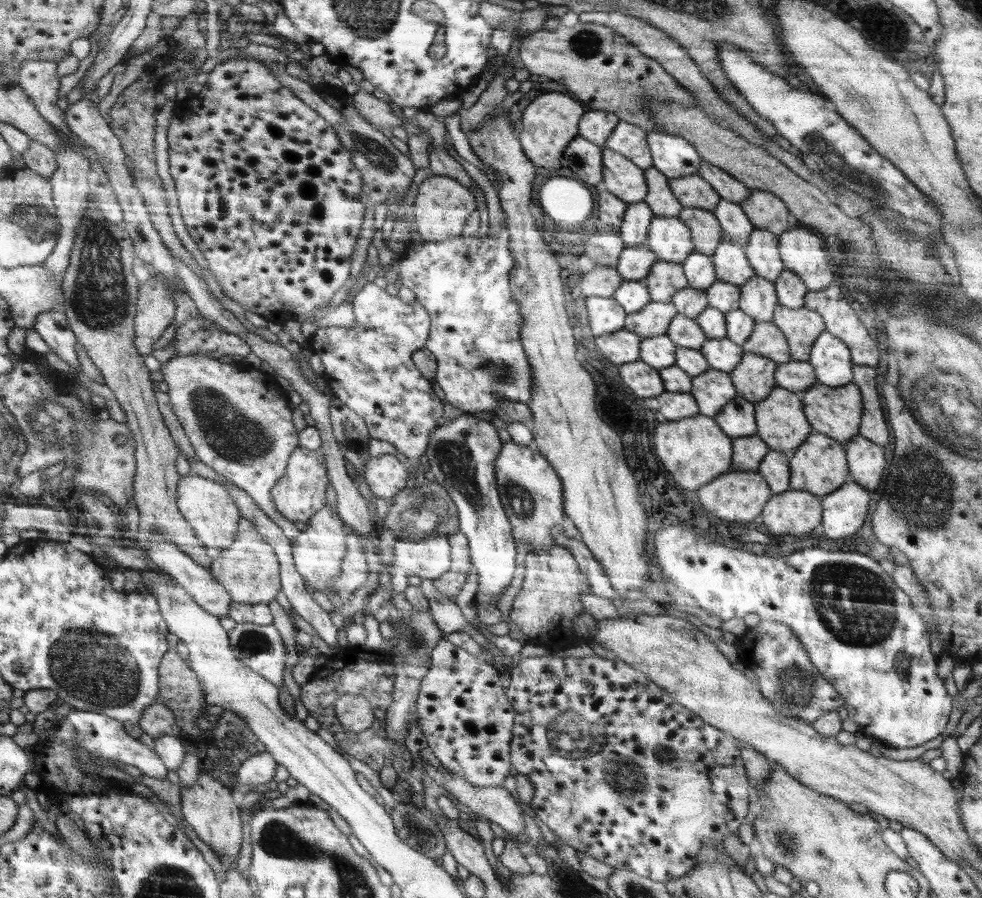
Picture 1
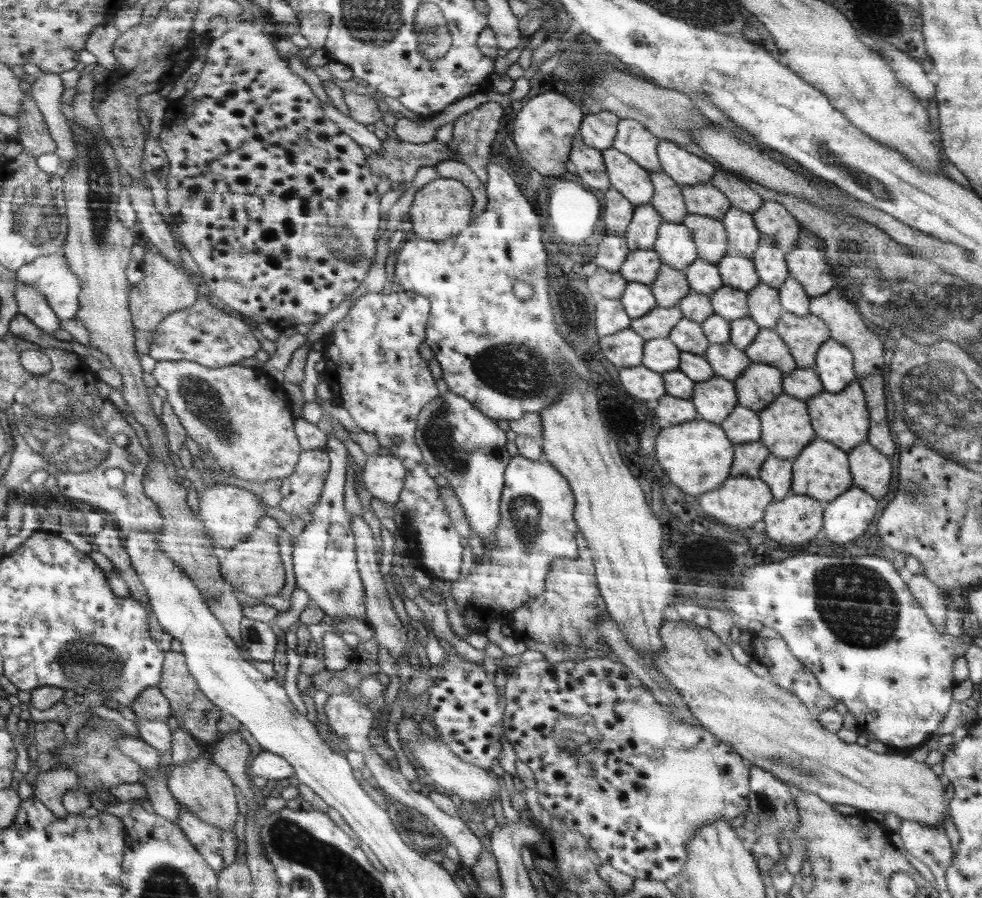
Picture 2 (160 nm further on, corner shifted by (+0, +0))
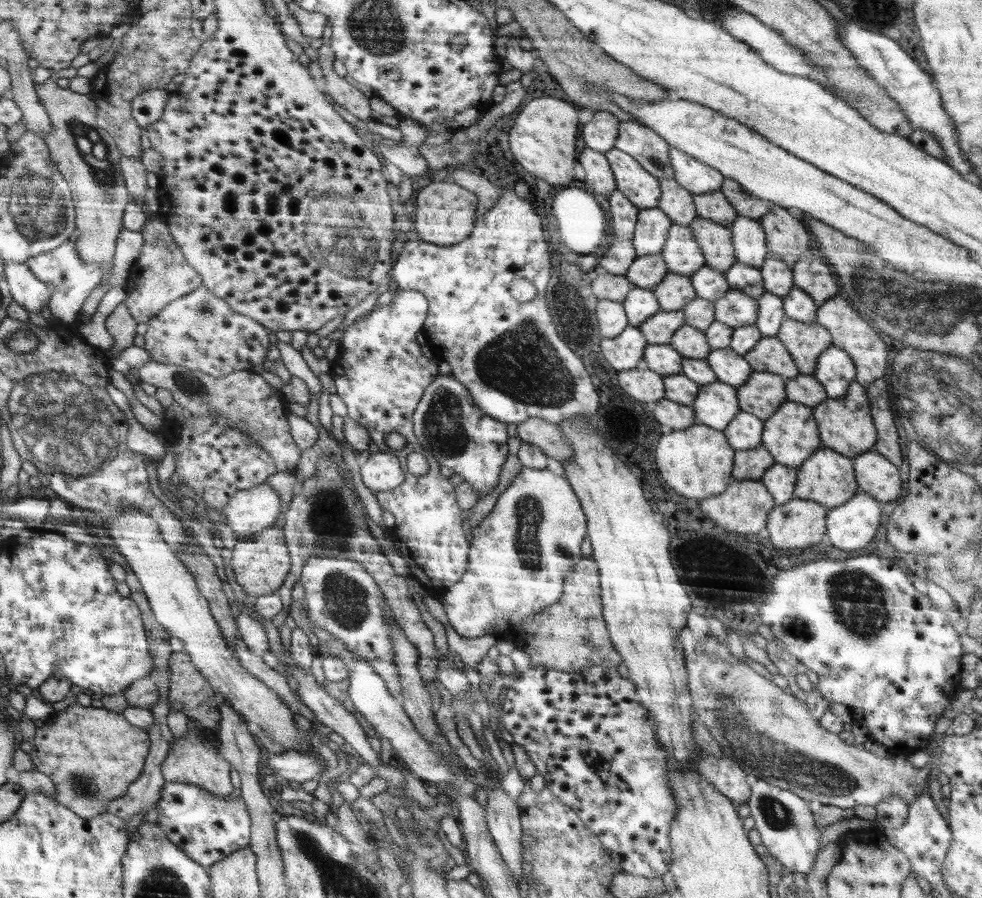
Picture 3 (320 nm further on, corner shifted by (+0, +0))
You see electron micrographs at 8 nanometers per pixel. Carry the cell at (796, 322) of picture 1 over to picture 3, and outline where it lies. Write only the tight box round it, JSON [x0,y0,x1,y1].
[777,318,833,375]

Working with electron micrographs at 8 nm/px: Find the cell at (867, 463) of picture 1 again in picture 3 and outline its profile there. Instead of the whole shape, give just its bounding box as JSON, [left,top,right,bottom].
[854,449,900,502]

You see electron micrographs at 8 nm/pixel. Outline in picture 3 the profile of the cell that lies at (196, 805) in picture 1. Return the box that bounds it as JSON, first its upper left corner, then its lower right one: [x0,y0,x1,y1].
[162,726,232,798]

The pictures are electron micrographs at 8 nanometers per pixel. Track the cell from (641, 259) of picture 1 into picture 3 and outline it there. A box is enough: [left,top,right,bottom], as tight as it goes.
[626,254,670,291]

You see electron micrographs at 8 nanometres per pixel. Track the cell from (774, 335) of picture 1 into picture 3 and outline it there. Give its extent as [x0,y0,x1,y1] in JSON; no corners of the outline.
[743,336,799,380]

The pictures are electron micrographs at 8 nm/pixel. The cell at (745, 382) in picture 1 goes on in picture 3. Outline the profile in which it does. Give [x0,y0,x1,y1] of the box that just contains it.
[738,371,788,421]

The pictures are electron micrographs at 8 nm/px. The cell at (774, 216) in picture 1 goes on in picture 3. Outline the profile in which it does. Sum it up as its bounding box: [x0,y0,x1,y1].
[759,206,808,268]

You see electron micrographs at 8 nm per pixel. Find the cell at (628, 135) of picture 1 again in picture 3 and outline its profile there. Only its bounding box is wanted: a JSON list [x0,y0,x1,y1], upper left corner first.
[616,121,674,179]

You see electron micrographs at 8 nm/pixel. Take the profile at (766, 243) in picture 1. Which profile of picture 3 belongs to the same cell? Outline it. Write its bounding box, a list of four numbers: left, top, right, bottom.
[760,253,795,298]

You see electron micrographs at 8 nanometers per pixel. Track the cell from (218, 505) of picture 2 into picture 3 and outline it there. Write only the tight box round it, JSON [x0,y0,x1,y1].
[224,483,280,540]

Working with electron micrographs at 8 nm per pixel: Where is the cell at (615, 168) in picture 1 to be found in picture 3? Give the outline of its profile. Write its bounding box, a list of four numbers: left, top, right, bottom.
[605,146,662,210]

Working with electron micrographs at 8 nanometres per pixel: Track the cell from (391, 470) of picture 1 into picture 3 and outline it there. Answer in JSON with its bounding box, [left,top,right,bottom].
[361,450,405,491]

